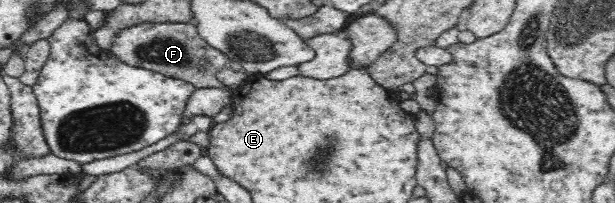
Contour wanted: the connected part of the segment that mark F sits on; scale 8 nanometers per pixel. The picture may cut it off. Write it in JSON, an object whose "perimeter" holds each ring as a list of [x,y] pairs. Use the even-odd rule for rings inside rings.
{"perimeter":[[[136,22],[129,26],[121,27],[115,31],[109,53],[118,58],[122,63],[130,67],[140,67],[142,69],[155,71],[162,75],[174,79],[181,79],[191,83],[196,88],[215,87],[227,89],[216,79],[216,70],[228,65],[230,59],[222,51],[208,45],[204,38],[200,37],[200,32],[196,28],[196,23],[166,23],[166,22]]]}

